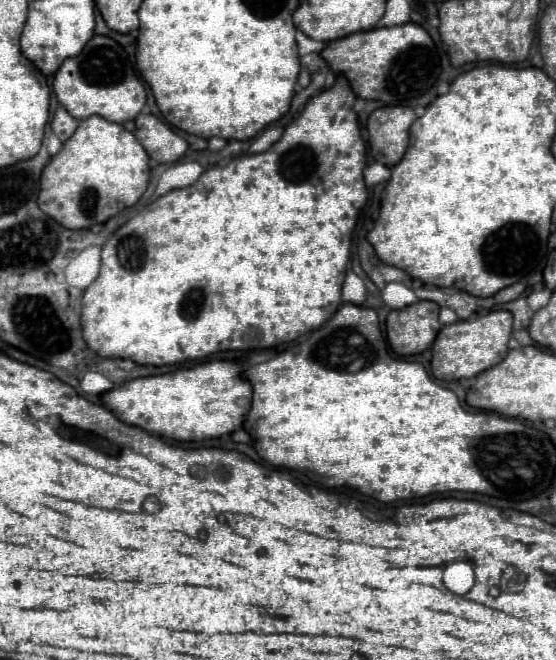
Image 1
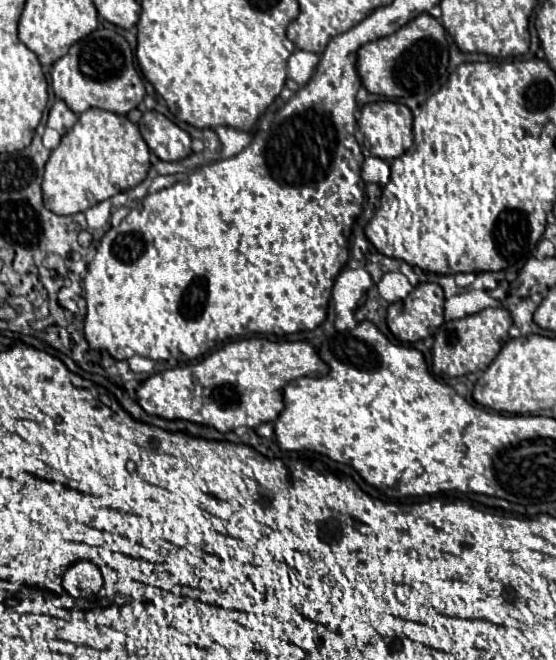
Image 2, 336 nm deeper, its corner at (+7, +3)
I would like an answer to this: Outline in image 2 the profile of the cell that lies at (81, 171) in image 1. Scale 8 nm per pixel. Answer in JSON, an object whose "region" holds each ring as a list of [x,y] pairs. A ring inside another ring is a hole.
{"region":[[[88,109],[50,153],[42,181],[44,205],[58,215],[86,211],[88,207],[142,183],[148,169],[150,149],[138,127],[128,121],[126,115],[116,115],[104,109]]]}

